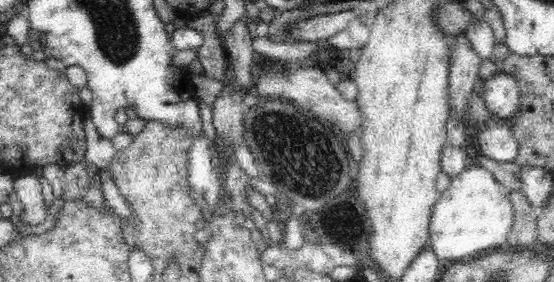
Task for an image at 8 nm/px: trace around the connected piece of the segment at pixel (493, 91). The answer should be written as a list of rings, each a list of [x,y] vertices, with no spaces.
[[[498,71],[490,79],[485,80],[481,95],[494,120],[502,119],[507,123],[521,107],[519,83],[512,75],[502,71]]]

